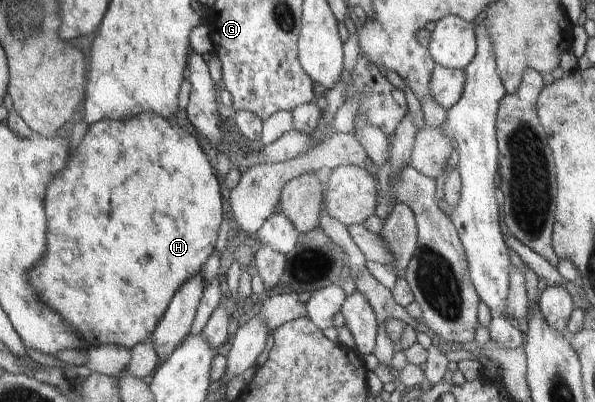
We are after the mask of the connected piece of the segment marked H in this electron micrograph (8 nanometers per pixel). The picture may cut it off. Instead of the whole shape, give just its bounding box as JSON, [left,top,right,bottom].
[27,112,224,351]

